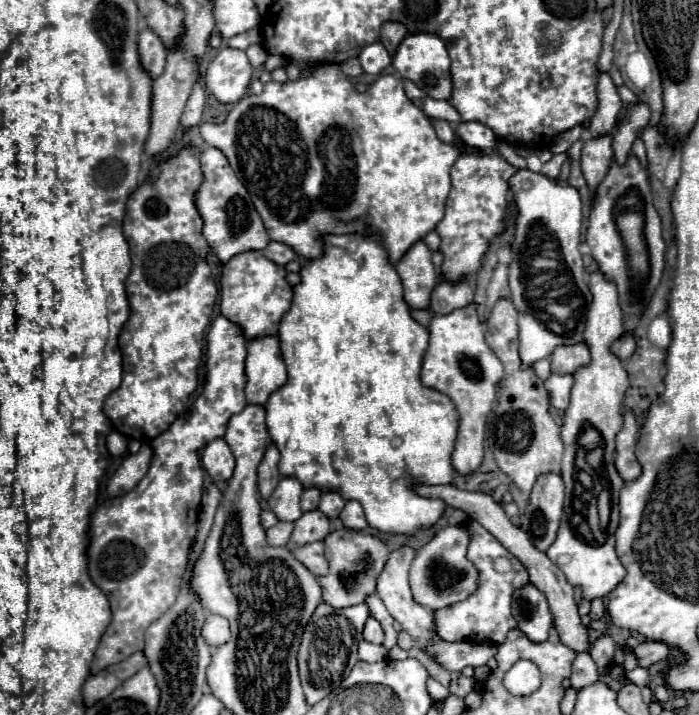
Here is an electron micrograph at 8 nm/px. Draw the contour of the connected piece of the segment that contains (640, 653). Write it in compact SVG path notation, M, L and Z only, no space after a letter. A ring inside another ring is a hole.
M646 641L646 643L640 643L636 649L634 649L636 657L638 657L638 665L642 667L650 667L658 661L664 661L668 659L670 655L670 647L662 641Z

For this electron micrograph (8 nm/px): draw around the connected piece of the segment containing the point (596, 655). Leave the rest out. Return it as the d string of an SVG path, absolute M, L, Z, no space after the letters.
M610 635L598 637L598 639L594 641L592 649L590 649L590 655L592 655L592 659L594 659L596 665L598 665L598 671L604 673L604 667L606 667L608 663L612 663L612 659L614 659L614 639L612 639Z

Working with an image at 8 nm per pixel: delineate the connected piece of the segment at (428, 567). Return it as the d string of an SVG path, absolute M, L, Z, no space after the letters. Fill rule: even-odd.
M446 525L440 531L434 533L434 537L418 549L418 555L412 563L412 595L414 601L436 611L442 607L450 607L454 603L460 603L462 599L468 599L478 589L478 569L470 559L466 559L470 543L470 533L466 527L458 525Z

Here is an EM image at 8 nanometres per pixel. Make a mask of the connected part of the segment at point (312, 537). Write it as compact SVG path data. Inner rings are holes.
M318 509L302 513L298 521L294 521L294 533L288 543L288 549L294 549L296 545L310 543L310 541L320 541L330 533L330 519L322 515Z

